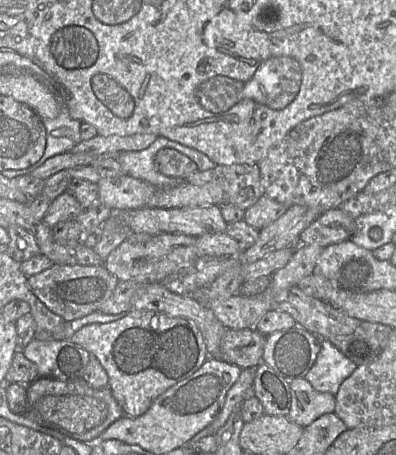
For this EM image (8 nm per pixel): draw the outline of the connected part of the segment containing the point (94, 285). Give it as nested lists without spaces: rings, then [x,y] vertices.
[[[54,264],[39,274],[29,276],[27,283],[35,296],[65,322],[82,318],[100,310],[112,296],[119,280],[104,265],[81,266]]]

